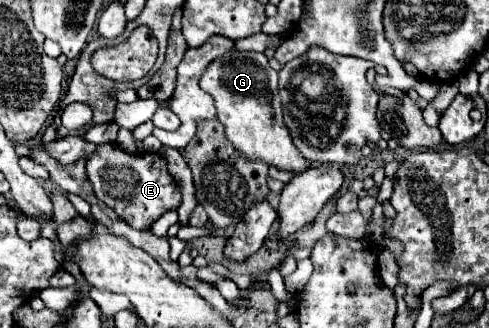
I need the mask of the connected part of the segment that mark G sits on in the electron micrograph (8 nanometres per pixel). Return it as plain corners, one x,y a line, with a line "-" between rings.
232,48
224,56
218,56
204,70
204,76
200,76
200,88
214,98
218,120
226,126
228,140
242,156
248,160
268,162
282,170
302,172
308,168
308,160
296,152
282,118
278,72
270,68
268,58
262,52
240,52

